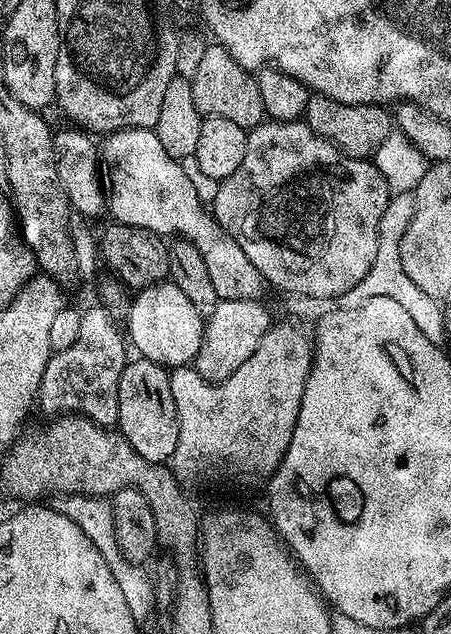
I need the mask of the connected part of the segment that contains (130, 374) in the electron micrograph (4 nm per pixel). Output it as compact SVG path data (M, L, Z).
M127 360L120 375L120 411L117 428L144 459L166 463L173 458L178 438L176 403L172 403L169 372L154 361Z

